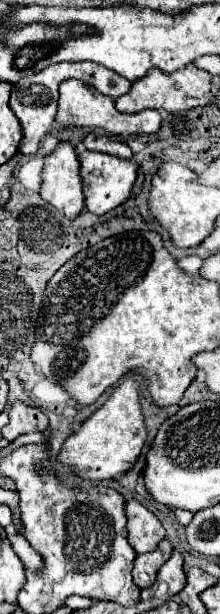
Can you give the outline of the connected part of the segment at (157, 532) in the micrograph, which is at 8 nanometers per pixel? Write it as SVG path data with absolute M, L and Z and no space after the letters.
M130 500L126 504L126 516L130 546L136 550L136 554L152 552L164 538L164 528L160 520L136 500Z

